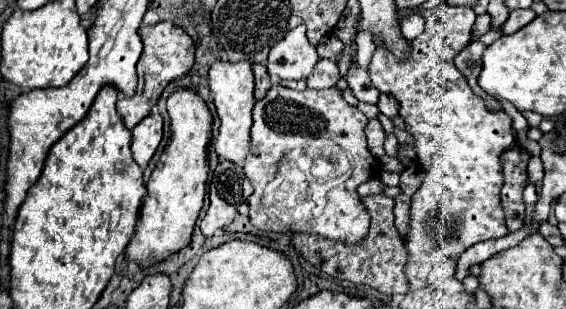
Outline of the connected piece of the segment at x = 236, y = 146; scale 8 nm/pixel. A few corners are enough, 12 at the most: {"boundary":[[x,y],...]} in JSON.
{"boundary":[[216,61],[208,73],[220,117],[220,159],[250,155],[252,63]]}

